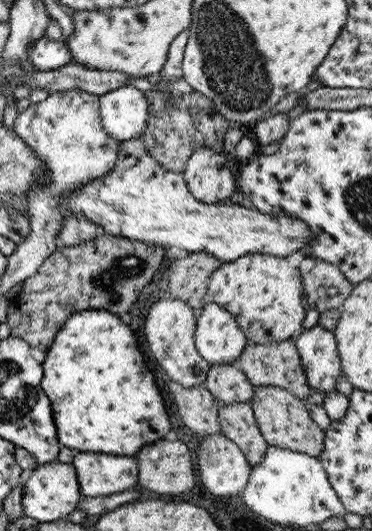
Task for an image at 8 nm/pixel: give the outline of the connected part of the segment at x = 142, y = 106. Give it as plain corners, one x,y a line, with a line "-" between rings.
132,85
98,96
99,120
111,140
123,142
141,138
147,119
147,99

